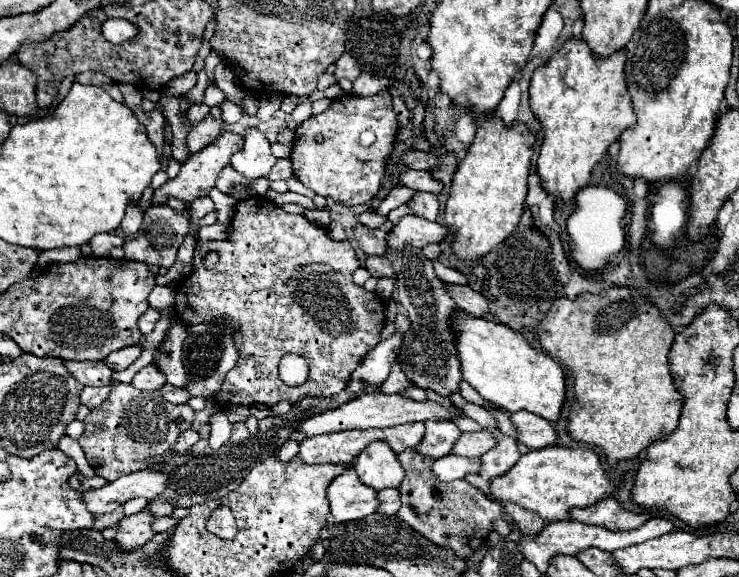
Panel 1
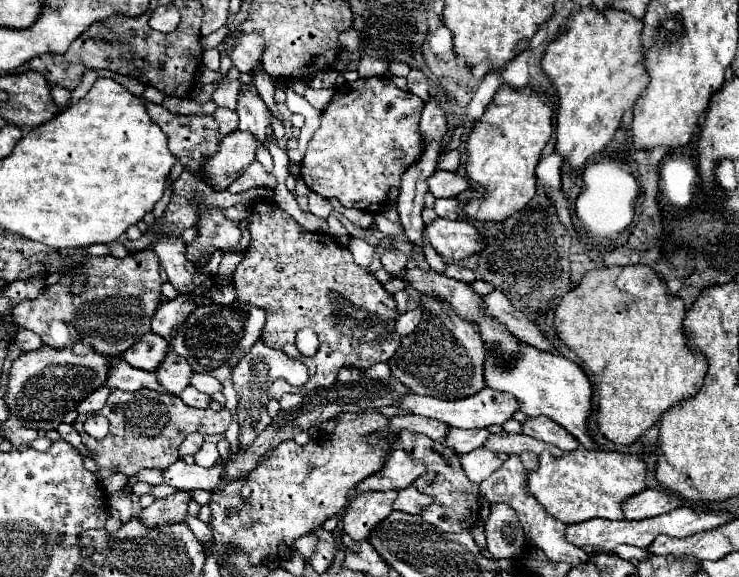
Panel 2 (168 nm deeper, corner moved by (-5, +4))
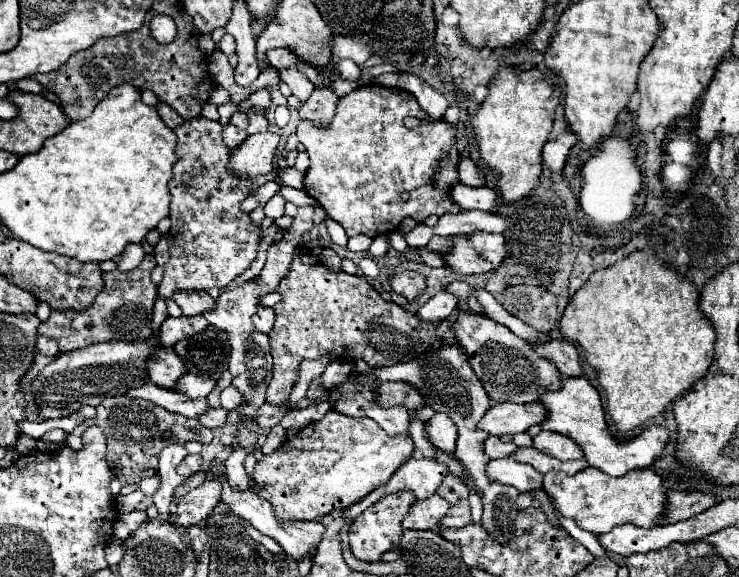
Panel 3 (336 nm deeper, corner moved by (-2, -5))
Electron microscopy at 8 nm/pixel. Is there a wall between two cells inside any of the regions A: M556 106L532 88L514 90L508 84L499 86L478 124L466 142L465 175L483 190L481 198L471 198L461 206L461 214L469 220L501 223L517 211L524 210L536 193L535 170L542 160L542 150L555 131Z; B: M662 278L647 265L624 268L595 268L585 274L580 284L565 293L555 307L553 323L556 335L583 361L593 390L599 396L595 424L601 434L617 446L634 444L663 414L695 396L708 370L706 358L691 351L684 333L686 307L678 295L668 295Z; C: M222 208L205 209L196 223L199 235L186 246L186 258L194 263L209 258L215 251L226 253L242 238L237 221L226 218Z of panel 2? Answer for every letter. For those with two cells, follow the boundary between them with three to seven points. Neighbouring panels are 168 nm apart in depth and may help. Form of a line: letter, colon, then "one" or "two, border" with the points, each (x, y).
A: one
B: one
C: one

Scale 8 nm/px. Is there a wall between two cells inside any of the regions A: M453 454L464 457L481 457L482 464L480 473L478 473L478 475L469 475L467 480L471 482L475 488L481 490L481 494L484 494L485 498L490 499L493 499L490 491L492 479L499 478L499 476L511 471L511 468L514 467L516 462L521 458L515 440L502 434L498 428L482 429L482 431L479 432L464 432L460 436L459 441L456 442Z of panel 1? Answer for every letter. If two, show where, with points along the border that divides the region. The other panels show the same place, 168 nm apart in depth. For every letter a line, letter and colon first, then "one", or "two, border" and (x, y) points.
A: two, border (486, 429), (494, 435), (497, 443), (493, 448), (480, 456)

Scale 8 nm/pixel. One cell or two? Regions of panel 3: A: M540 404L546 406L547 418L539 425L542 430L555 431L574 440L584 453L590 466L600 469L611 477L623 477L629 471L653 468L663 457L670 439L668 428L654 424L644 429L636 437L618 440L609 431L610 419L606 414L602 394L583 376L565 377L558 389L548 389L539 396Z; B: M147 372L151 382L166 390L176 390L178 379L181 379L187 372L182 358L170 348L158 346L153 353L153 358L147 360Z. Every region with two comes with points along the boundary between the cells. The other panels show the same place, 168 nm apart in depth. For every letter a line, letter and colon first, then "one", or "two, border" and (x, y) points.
A: one
B: one

